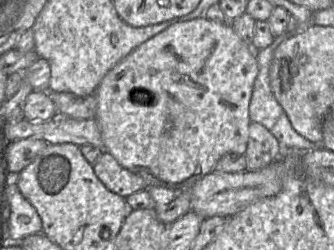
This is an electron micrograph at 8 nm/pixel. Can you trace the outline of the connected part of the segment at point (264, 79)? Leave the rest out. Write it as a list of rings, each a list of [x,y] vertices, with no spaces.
[[[286,33],[278,36],[270,46],[256,51],[259,72],[249,103],[249,118],[251,122],[260,123],[269,131],[284,112],[271,89],[270,67],[276,48],[291,35]]]

